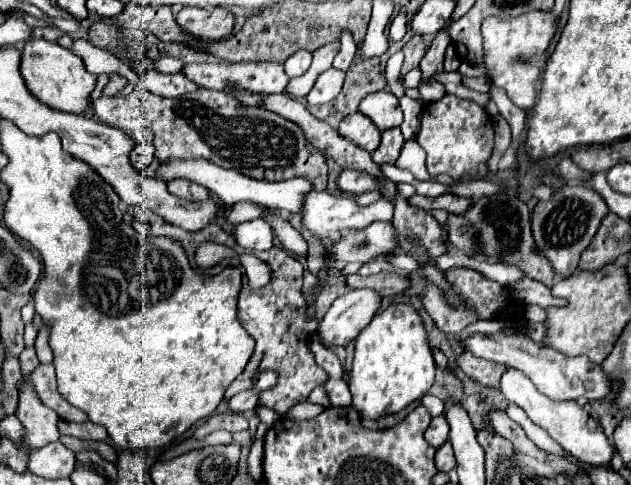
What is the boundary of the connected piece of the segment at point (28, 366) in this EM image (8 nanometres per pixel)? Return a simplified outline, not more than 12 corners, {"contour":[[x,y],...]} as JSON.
{"contour":[[26,346],[20,354],[22,374],[28,376],[38,366],[34,346]]}

